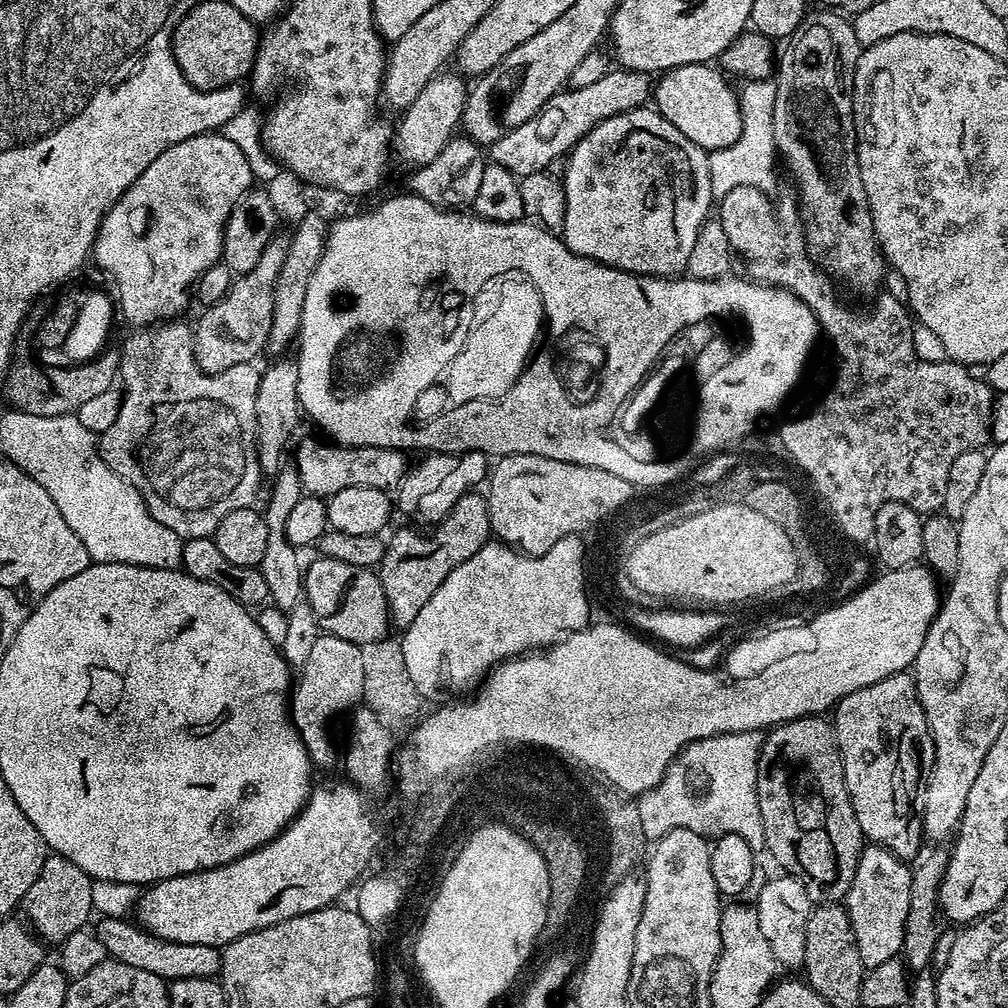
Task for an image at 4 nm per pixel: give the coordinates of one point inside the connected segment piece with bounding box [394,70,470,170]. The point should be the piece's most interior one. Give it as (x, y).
(430, 121)

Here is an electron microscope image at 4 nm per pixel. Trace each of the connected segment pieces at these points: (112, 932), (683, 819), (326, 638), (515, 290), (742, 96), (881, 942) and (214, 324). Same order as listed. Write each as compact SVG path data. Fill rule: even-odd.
M101 915L95 924L94 931L98 942L102 942L102 946L106 946L109 957L118 962L126 962L126 966L138 966L138 970L158 974L158 978L162 978L166 982L178 978L219 977L220 948L202 946L202 942L170 942L166 938L150 935L140 927L139 923L123 916Z
M727 732L687 744L670 761L664 777L637 800L645 841L662 839L670 830L694 830L705 838L733 832L753 848L764 842L762 818L758 810L756 783L762 736L757 732Z
M322 634L306 662L298 669L294 687L290 692L290 719L300 735L304 749L308 751L308 759L317 769L337 767L338 748L332 745L332 732L328 727L332 724L332 716L339 712L347 713L355 709L363 701L365 674L362 663L361 645L346 642L346 638Z
M506 271L486 284L476 302L468 344L464 352L449 359L442 380L449 401L458 405L471 400L499 400L506 395L524 373L544 321L541 296L532 280L521 271Z
M775 79L749 80L742 84L737 100L739 102L739 116L742 118L742 134L736 143L732 143L724 149L713 149L709 153L708 165L710 166L710 184L713 199L719 200L725 197L738 186L750 186L769 194L775 193L776 172L774 166L778 164L776 147L774 146L774 101L777 97Z
M869 843L861 850L858 870L854 870L854 882L850 882L850 890L842 904L848 910L850 926L854 930L854 942L858 942L858 954L862 958L865 969L881 966L882 962L890 962L901 955L902 938L906 930L906 910L910 910L911 881L912 868L890 850L874 843Z
M273 238L266 250L262 250L262 258L258 258L254 270L236 276L226 298L203 309L198 324L193 327L196 361L202 372L212 375L231 366L253 363L259 352L267 349L270 322L274 318L274 286L278 282L278 274L282 274L287 250L287 239Z

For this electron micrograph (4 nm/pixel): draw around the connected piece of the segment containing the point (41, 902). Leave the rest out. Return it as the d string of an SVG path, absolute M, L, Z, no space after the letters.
M55 854L48 855L46 862L42 862L42 870L38 870L38 878L34 882L34 886L30 886L30 890L26 890L22 901L22 912L24 908L25 914L23 913L23 915L26 917L31 931L39 936L41 941L47 942L49 945L52 943L52 946L59 946L70 934L81 931L87 925L84 923L88 919L91 921L94 916L91 902L92 884L92 877L86 874L86 870L74 866L74 862L70 862L70 858L62 858Z

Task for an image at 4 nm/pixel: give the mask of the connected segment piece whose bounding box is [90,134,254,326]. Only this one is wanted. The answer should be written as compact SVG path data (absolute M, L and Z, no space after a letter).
M205 134L186 138L166 150L162 150L162 154L158 154L158 158L154 158L154 162L150 162L150 166L146 166L146 170L142 170L142 174L121 194L118 202L114 202L111 210L104 214L96 235L96 243L92 245L91 259L93 261L96 259L116 279L116 288L120 291L120 302L118 298L119 315L124 315L130 323L136 324L132 326L151 326L179 317L176 315L187 306L188 300L190 304L190 293L193 291L198 277L206 270L210 270L210 266L221 263L224 255L224 227L226 222L230 218L236 203L244 197L245 192L253 187L253 184L254 177L250 170L250 162L246 162L246 154L242 154L242 150L238 150L238 146L234 146L234 142L230 142L230 138L226 138L223 134Z

